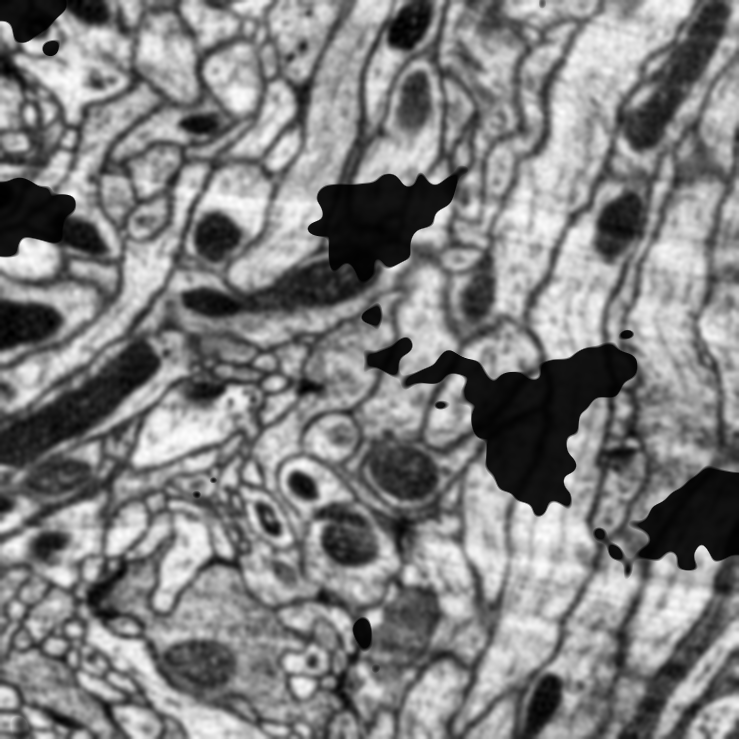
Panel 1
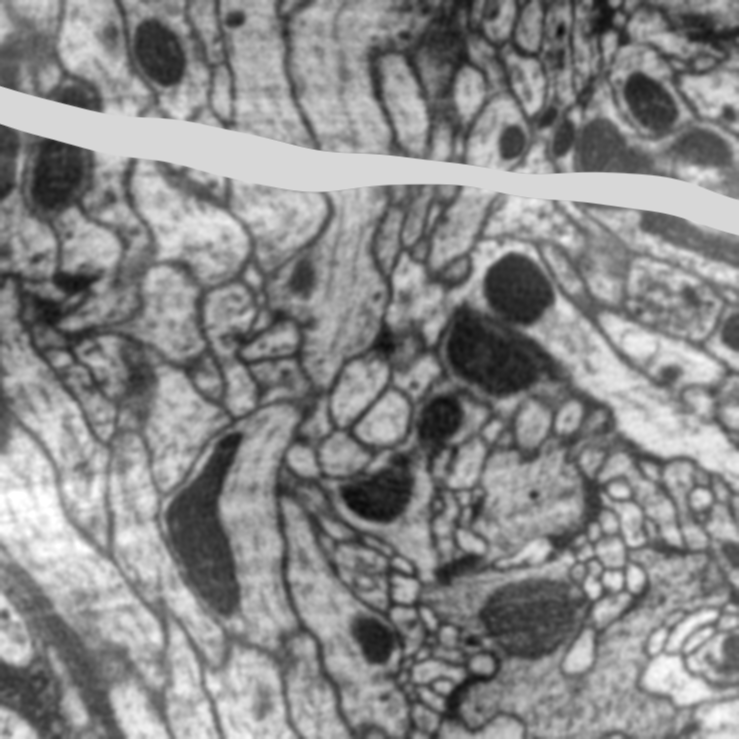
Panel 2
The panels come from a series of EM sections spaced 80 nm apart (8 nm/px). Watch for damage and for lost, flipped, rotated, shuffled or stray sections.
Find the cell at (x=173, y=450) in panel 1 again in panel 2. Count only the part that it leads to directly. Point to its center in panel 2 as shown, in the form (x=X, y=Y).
(x=508, y=276)

